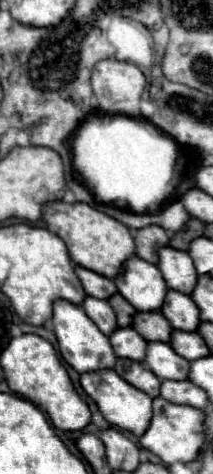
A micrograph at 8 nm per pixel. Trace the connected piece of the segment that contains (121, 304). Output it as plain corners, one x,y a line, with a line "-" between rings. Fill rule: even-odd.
114,294
114,298
110,298
108,302
110,302
110,306
114,308
114,312
118,316
118,326
120,328
132,326
132,318
136,314
134,306
130,306
130,302
126,302
126,298
122,298
120,294

